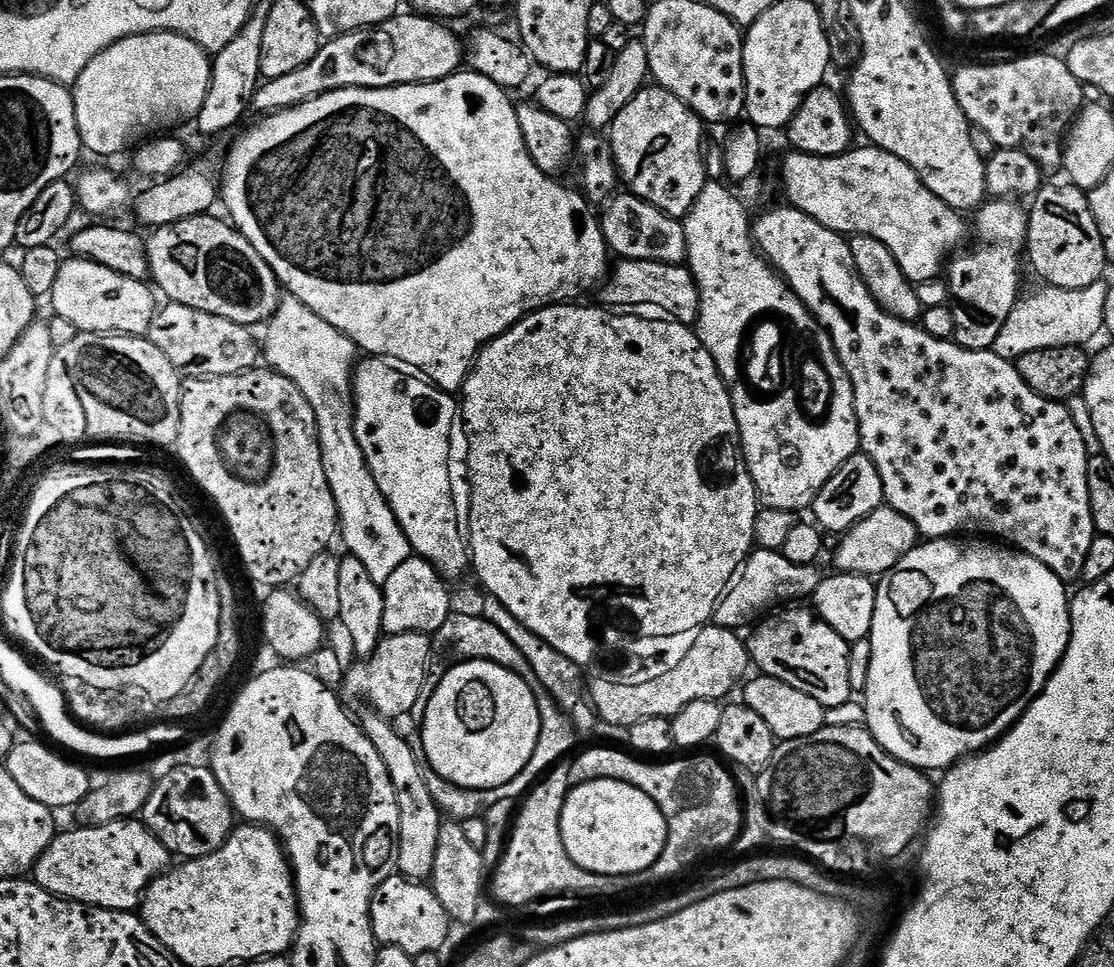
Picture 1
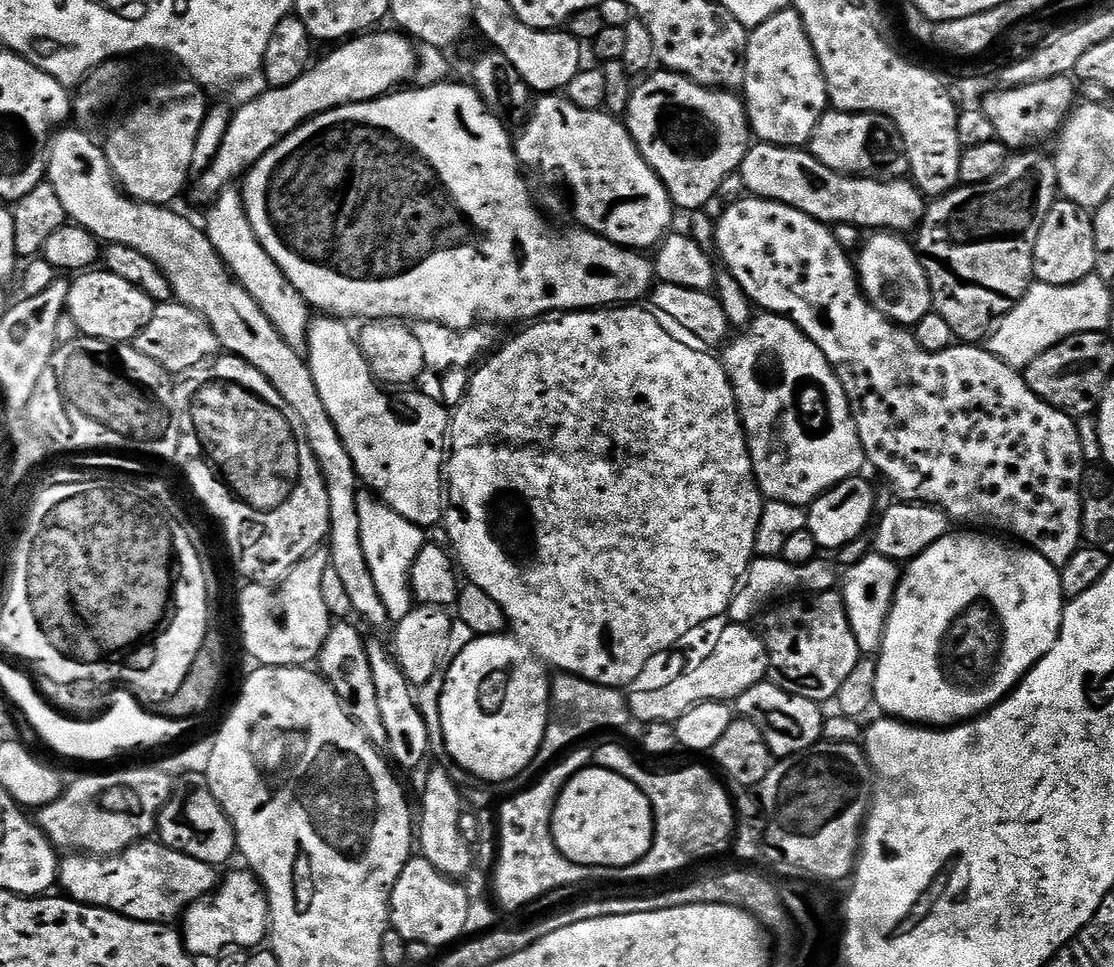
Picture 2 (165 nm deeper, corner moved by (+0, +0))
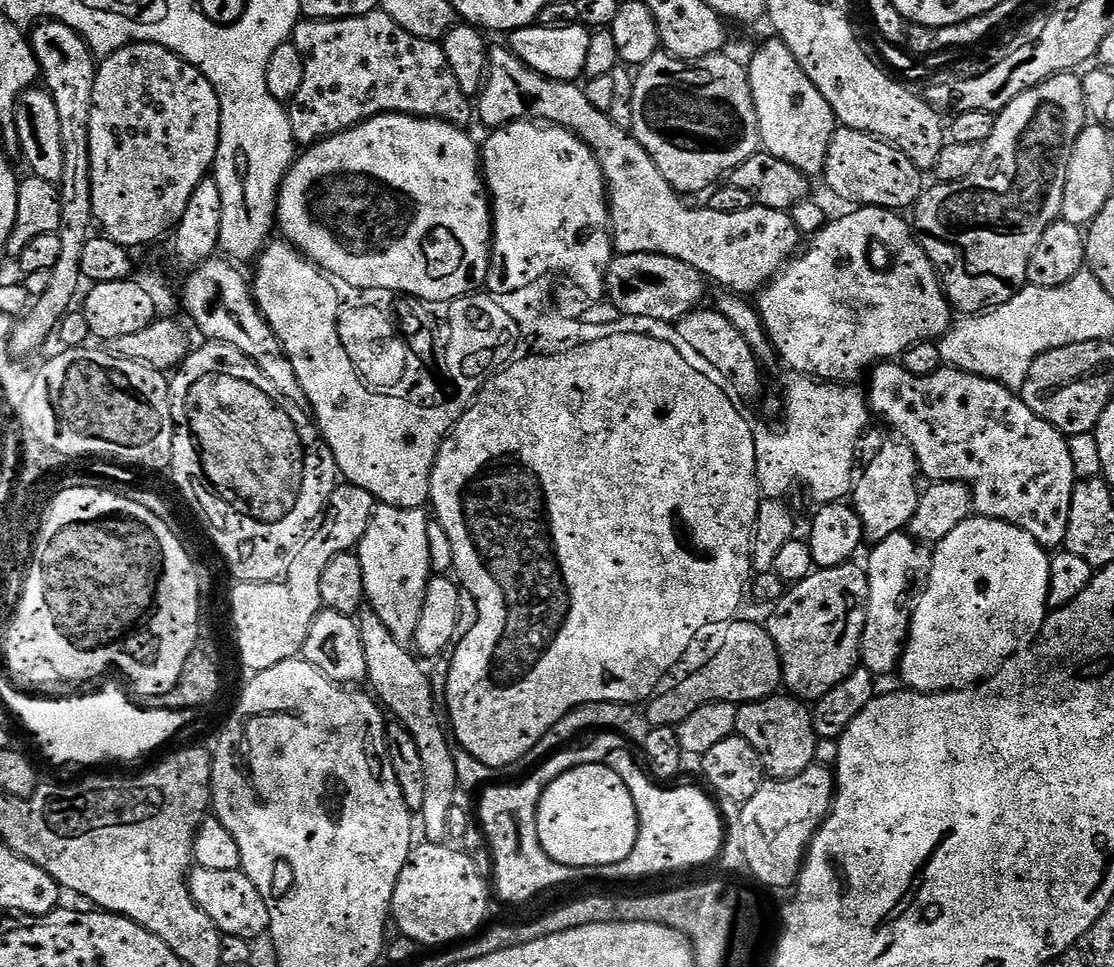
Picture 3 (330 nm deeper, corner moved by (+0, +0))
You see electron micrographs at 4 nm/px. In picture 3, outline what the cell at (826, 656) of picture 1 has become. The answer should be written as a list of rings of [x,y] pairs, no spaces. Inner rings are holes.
[[[856,562],[840,564],[837,568],[813,571],[804,580],[793,583],[766,619],[766,627],[780,655],[780,671],[787,691],[793,697],[815,702],[838,682],[842,682],[860,664],[860,639],[868,613],[868,573]]]

